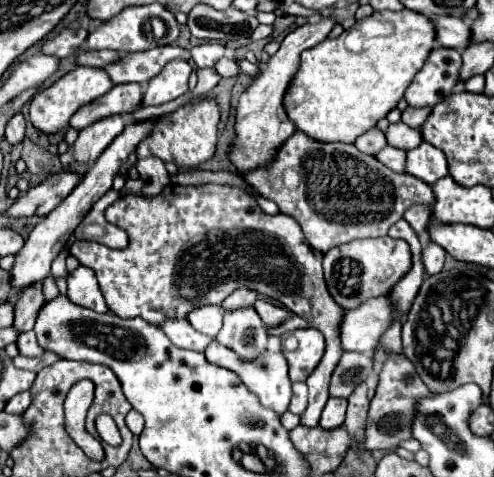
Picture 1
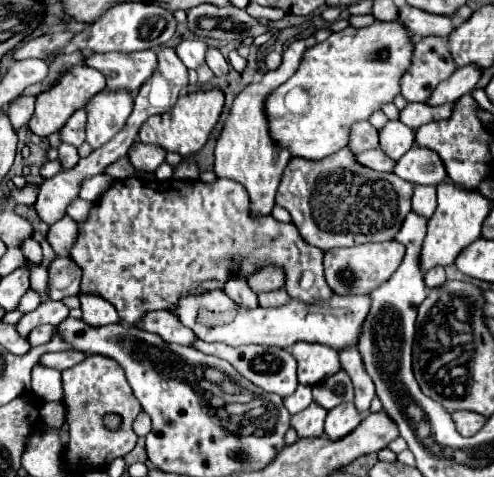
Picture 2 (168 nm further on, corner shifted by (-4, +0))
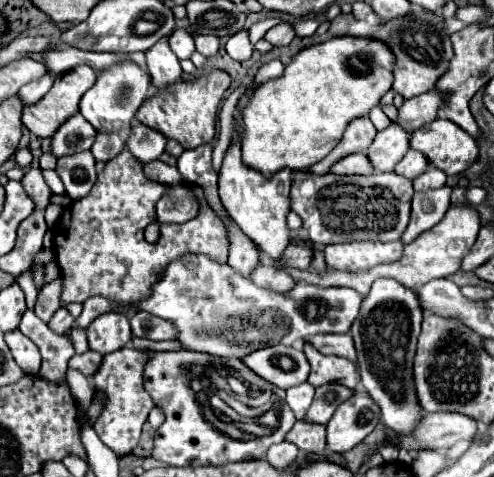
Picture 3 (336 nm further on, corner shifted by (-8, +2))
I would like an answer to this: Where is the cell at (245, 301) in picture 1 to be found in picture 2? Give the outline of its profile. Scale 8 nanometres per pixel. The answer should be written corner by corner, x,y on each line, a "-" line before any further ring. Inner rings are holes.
276,266
260,268
248,278
248,284
254,292
278,290
284,286
284,268
276,268

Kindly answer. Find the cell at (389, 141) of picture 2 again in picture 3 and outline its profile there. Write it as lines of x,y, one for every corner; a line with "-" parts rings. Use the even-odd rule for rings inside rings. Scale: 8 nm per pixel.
392,122
386,130
378,132
372,148
366,150
368,158
378,172
392,172
394,166
404,158
410,148
410,132
404,130
400,124

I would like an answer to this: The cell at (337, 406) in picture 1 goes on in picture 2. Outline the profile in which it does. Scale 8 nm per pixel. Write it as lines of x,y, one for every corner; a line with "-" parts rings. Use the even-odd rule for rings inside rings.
354,402
340,404
340,406
332,408
326,416
326,436
330,440
340,440
340,438
348,436
360,422
362,422
362,416
356,410

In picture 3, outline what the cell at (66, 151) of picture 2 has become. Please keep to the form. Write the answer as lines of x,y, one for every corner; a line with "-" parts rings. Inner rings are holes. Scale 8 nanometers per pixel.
90,150
58,158
56,172
62,178
66,194
72,200
84,198
92,190
92,186
96,184
98,176
96,176
94,164
96,164
96,160
92,158

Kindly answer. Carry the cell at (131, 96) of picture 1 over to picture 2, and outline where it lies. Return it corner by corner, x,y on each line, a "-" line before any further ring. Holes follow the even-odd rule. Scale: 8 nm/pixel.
76,110
68,118
68,122
64,124
64,128
60,130
60,140
68,142
68,144
72,144
76,148
80,148
80,144
86,140
84,126
86,126
86,112
84,110

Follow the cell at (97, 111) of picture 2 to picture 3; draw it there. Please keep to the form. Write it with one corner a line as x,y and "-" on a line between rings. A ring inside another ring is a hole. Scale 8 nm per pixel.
120,62
120,66
112,66
112,70
104,70
104,74
98,74
96,84
80,100
80,114
98,132
114,134
124,130
124,136
126,136
130,132
136,110
144,102
144,94
148,92
148,82
150,82
148,72
142,66
134,62

